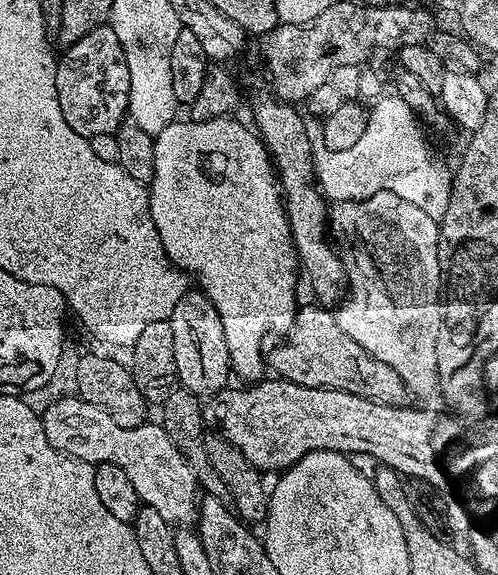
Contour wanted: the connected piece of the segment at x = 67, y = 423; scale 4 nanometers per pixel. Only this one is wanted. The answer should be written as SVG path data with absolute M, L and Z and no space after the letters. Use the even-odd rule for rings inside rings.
M70 395L64 400L53 401L41 412L45 438L56 453L74 456L76 460L85 460L92 466L121 466L121 470L129 474L129 482L133 482L133 490L137 490L140 501L157 510L167 524L178 526L190 520L192 523L197 516L197 481L163 427L154 422L136 428L117 426L105 410L80 400L78 395Z

